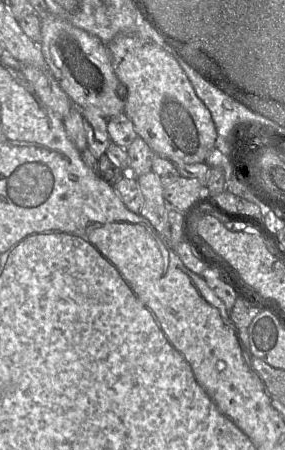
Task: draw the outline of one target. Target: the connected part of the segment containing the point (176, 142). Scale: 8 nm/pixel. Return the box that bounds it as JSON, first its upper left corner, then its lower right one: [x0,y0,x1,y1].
[107,35,217,163]

